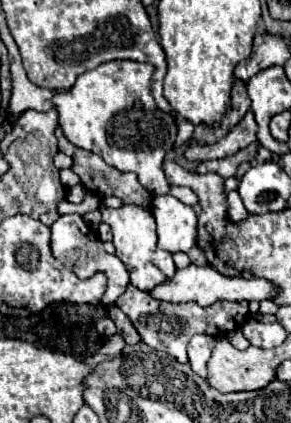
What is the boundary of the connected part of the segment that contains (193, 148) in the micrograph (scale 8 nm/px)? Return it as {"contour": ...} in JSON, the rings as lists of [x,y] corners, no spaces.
{"contour":[[[247,111],[243,121],[231,129],[219,143],[215,145],[197,145],[195,141],[189,143],[189,149],[185,151],[185,157],[189,161],[207,161],[207,159],[221,159],[237,153],[239,149],[245,149],[247,145],[257,141],[257,123],[253,117],[253,111]]]}

